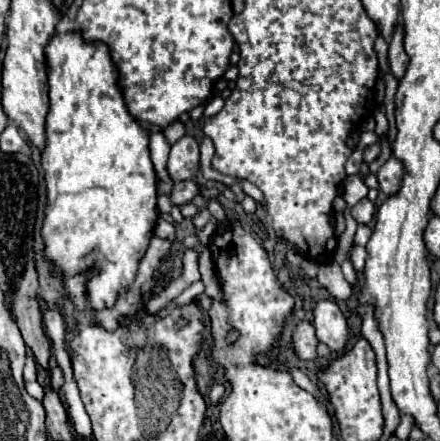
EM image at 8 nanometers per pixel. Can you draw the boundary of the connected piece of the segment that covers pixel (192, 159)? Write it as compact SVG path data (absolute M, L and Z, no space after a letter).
M183 136L171 146L167 170L175 182L195 178L199 170L199 144L193 136Z

